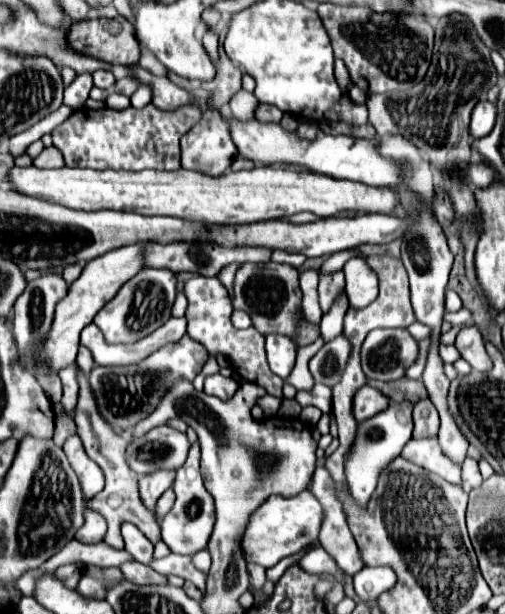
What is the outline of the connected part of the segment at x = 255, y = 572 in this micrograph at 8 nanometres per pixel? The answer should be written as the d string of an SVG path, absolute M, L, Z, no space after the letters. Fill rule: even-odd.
M248 563L248 573L250 573L250 585L260 591L264 581L266 581L266 569L262 565L256 565L256 563Z

